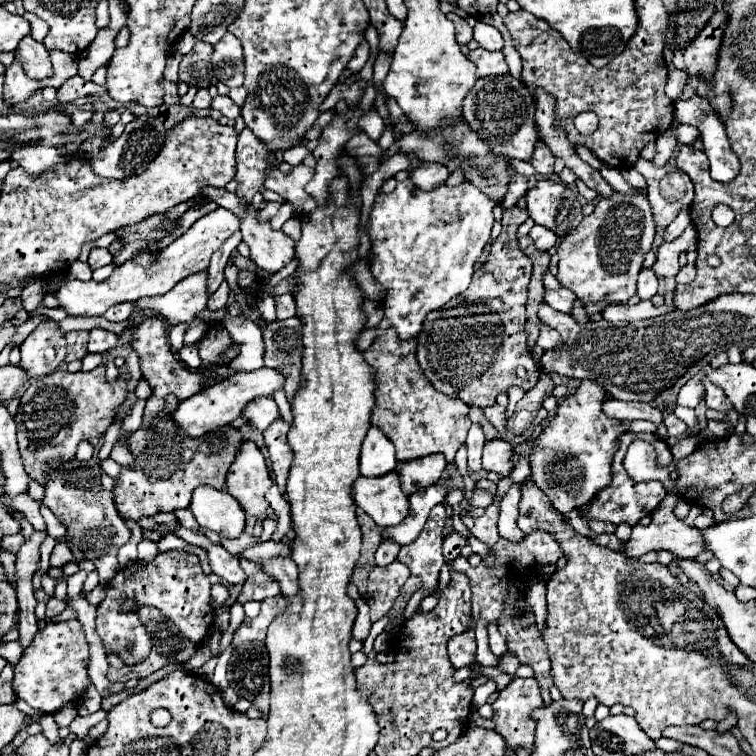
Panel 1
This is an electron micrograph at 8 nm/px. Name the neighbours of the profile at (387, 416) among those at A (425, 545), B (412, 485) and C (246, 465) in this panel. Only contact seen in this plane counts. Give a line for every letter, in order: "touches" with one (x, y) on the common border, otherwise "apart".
A: apart
B: touches (425, 456)
C: apart

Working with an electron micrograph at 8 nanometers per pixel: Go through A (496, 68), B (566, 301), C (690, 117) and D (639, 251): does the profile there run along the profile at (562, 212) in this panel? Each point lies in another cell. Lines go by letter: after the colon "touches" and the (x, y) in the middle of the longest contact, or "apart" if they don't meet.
A: apart
B: apart
C: apart
D: touches (575, 228)

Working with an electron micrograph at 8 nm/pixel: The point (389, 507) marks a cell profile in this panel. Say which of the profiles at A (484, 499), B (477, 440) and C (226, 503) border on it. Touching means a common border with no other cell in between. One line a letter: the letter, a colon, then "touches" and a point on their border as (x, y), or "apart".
A: apart
B: apart
C: apart

